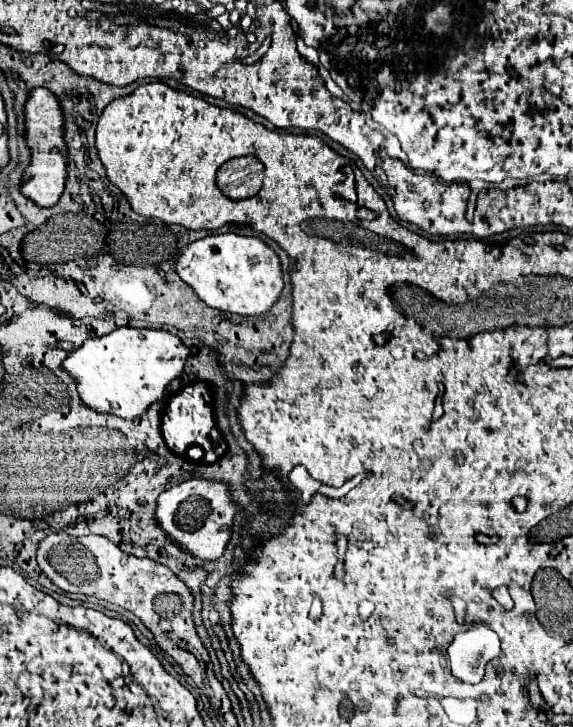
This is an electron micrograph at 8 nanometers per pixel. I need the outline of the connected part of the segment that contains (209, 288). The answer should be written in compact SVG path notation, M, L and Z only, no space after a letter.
M225 233L197 239L177 257L175 271L207 307L237 315L261 315L269 311L283 289L279 257L259 237Z

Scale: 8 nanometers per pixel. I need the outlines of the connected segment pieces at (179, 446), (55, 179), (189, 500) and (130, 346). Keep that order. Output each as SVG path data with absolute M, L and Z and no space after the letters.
M203 383L187 385L167 401L165 411L161 415L161 435L165 445L179 457L185 457L185 451L191 445L203 447L205 463L215 463L227 451L227 443L223 441L223 435L217 431L217 425L213 419L209 385L203 385Z
M43 87L33 89L29 93L25 107L25 141L31 151L31 161L25 173L31 173L33 179L29 183L21 183L21 193L31 199L39 207L53 207L65 187L65 141L61 137L61 107L53 93L45 91Z
M189 479L173 485L157 497L155 521L163 529L165 537L179 549L187 551L191 557L201 561L215 561L223 555L229 541L229 531L239 505L231 501L229 487L225 483L215 483L207 479Z
M121 327L109 335L87 339L81 347L71 351L63 359L61 369L67 371L69 377L75 381L77 393L79 393L79 399L83 405L93 409L95 413L111 413L111 415L117 415L121 419L135 419L143 411L147 411L147 407L151 403L161 399L169 381L173 381L175 377L179 377L183 373L183 365L185 365L187 355L189 355L189 351L181 343L181 339L169 331Z

